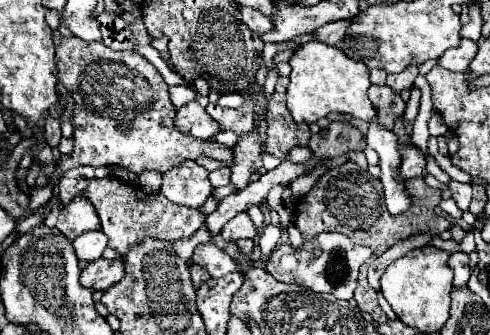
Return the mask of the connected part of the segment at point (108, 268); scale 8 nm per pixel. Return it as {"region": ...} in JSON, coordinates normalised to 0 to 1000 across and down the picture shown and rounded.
{"region":[[[204,767],[200,779],[188,779],[167,803],[163,845],[184,863],[212,863],[216,869],[220,857],[249,839],[249,827],[253,827],[253,785],[245,767],[233,779]]]}

